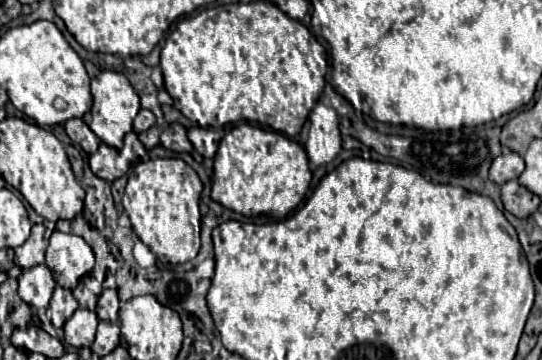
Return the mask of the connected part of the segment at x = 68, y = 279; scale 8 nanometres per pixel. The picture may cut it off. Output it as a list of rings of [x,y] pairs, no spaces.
[[[55,230],[49,238],[45,264],[53,272],[55,282],[61,288],[73,290],[81,276],[93,270],[95,256],[89,244],[75,234],[63,234]]]

